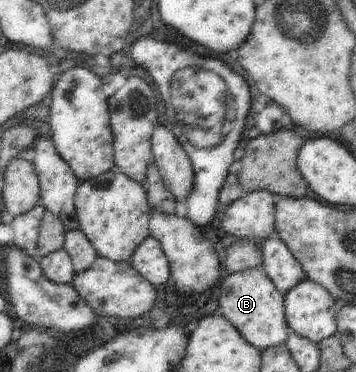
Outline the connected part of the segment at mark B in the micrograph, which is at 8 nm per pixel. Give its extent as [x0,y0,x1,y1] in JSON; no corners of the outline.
[217,267,291,352]

